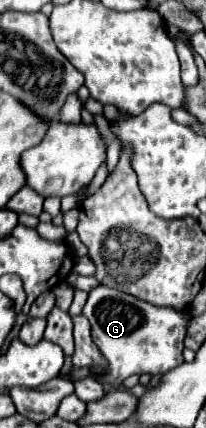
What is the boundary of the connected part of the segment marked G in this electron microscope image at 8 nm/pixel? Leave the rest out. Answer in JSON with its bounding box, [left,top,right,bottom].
[70,285,189,387]

